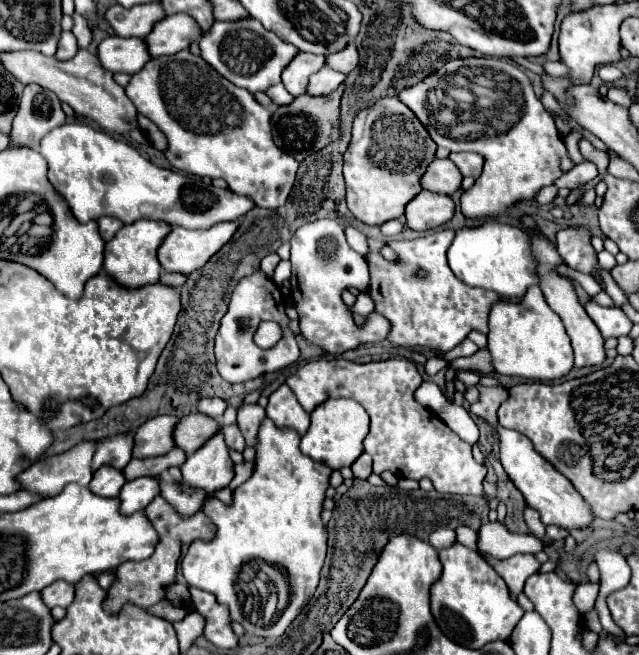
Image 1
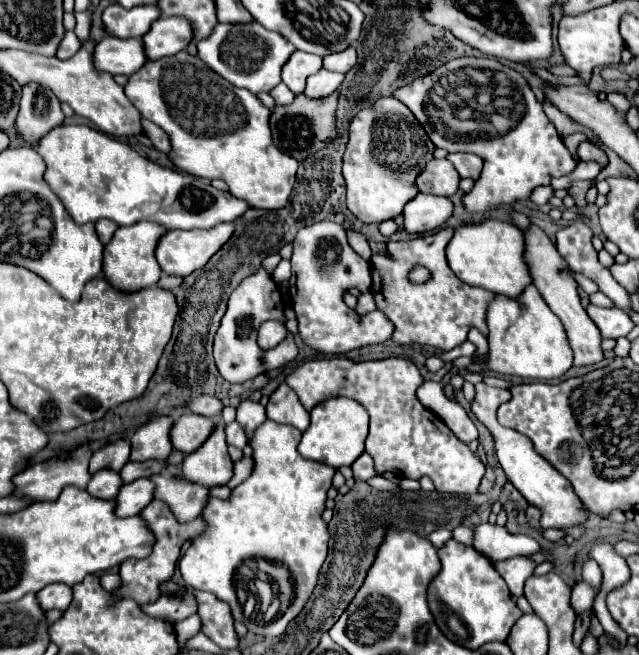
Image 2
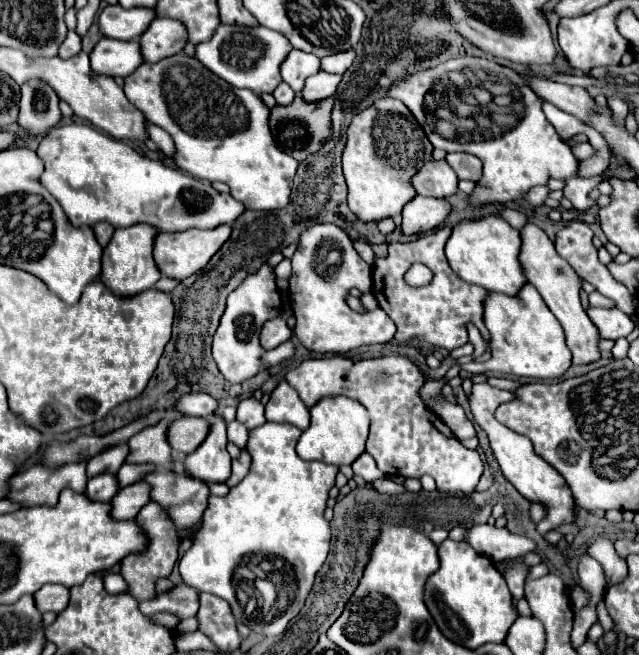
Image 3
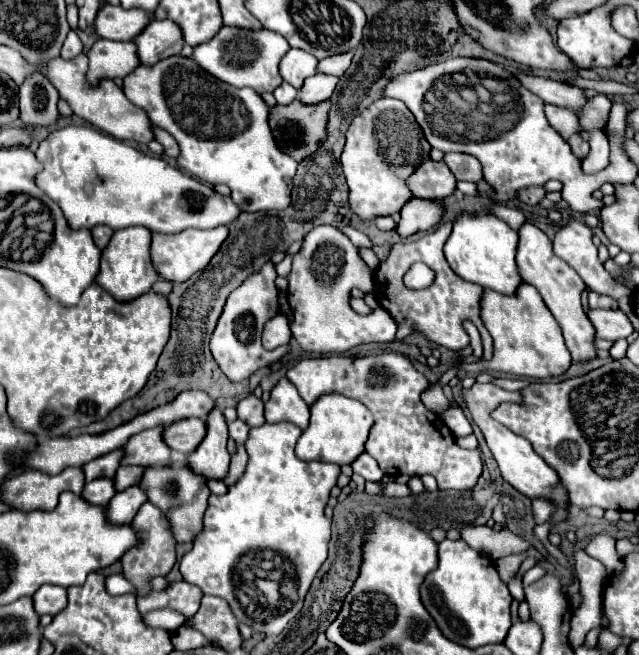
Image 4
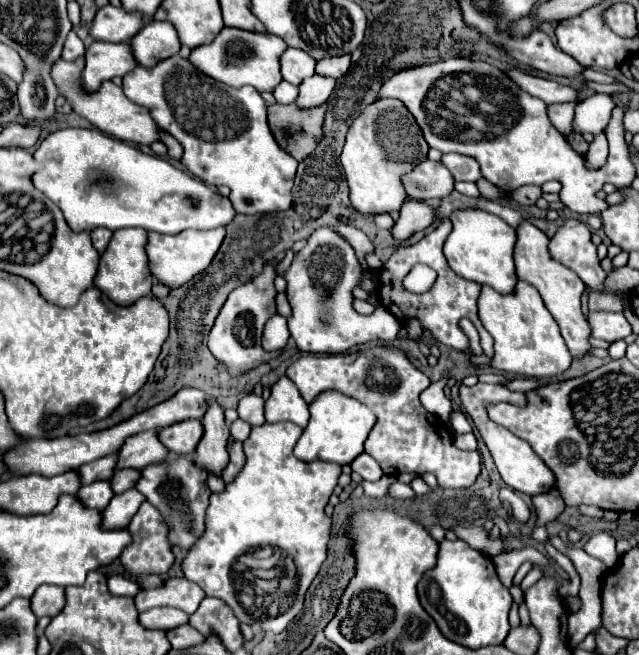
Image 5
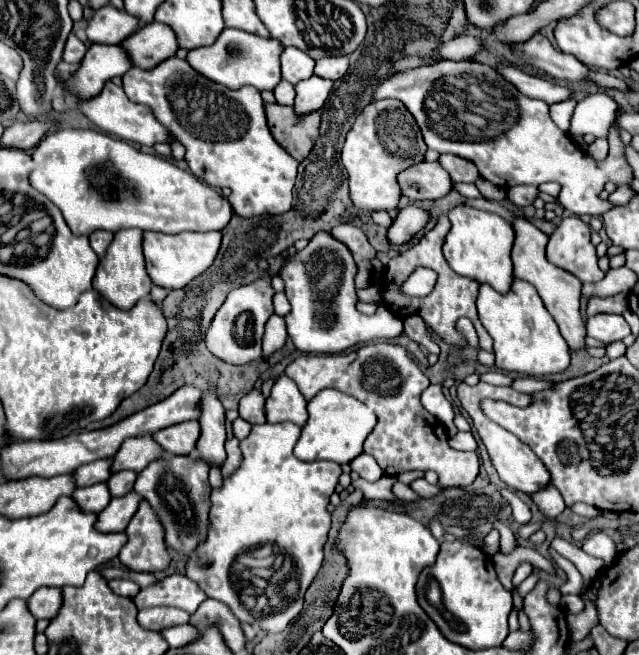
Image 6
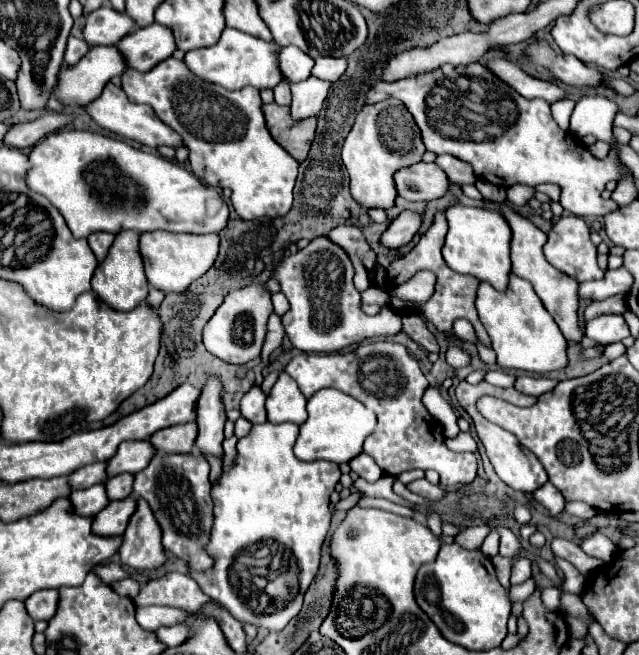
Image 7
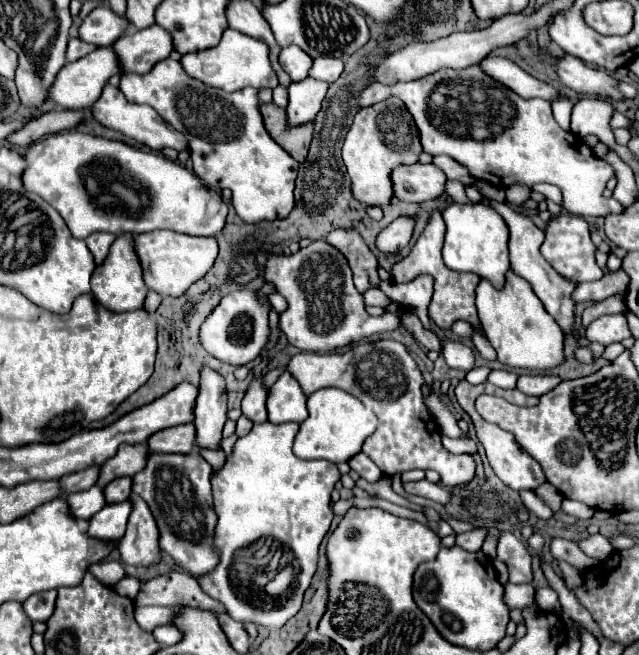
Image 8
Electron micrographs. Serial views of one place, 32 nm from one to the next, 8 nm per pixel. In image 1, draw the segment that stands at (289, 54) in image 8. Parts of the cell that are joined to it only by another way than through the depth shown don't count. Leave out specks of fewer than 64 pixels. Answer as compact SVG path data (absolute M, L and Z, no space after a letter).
M300 52L282 72L282 82L288 88L288 92L296 98L300 94L306 94L308 88L308 78L312 74L316 74L322 66L324 66L326 56L320 54L308 54L308 52Z

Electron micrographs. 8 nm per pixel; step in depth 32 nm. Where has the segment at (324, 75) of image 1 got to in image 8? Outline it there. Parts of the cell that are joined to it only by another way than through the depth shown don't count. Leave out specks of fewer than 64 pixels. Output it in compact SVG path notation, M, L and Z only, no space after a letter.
M306 78L302 82L292 82L288 90L290 90L290 102L286 108L288 122L304 124L310 122L320 112L328 84L314 78Z

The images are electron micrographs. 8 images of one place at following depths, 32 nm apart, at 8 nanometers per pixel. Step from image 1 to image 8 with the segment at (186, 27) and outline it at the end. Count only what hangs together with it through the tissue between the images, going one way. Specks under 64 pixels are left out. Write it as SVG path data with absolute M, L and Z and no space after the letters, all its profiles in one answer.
M152 24L144 30L126 32L112 48L118 54L122 72L146 74L148 70L152 70L156 62L170 56L174 44L172 44L172 36L164 28Z

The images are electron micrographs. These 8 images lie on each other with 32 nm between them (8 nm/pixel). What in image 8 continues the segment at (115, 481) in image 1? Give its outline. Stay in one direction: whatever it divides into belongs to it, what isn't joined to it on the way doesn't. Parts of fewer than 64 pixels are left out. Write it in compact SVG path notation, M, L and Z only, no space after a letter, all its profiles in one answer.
M88 488L84 492L74 492L72 496L66 498L68 504L70 504L70 512L76 516L76 518L92 518L98 510L102 510L106 506L106 500L104 500L104 490L102 488Z

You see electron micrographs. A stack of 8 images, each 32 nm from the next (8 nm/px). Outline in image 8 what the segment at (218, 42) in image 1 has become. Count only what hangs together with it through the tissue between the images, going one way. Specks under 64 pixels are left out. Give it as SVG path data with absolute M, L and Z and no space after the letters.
M232 28L224 30L218 46L198 50L194 54L192 52L184 54L182 66L196 80L200 80L208 86L214 86L214 88L222 88L226 92L234 92L244 86L252 86L252 88L276 88L278 86L278 76L270 62L268 44L264 44L262 40L256 40L252 36L246 36L242 32L236 32Z

